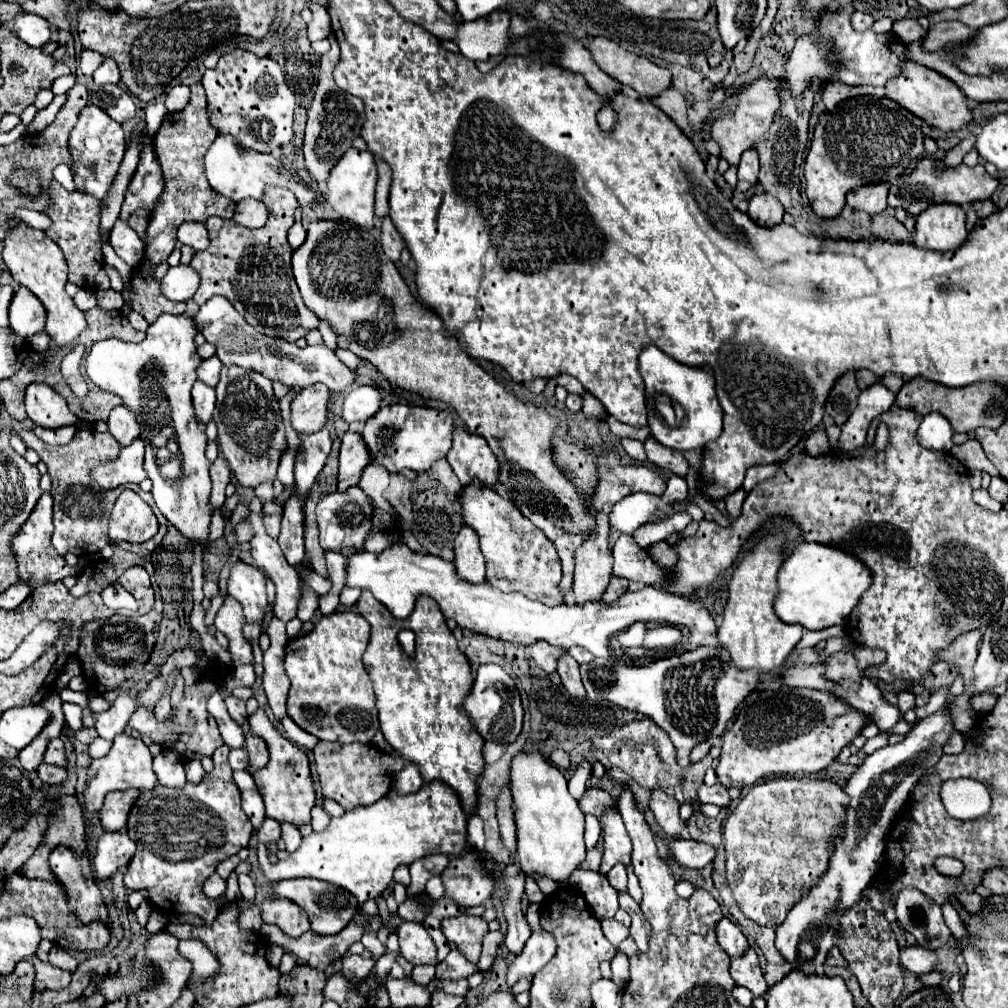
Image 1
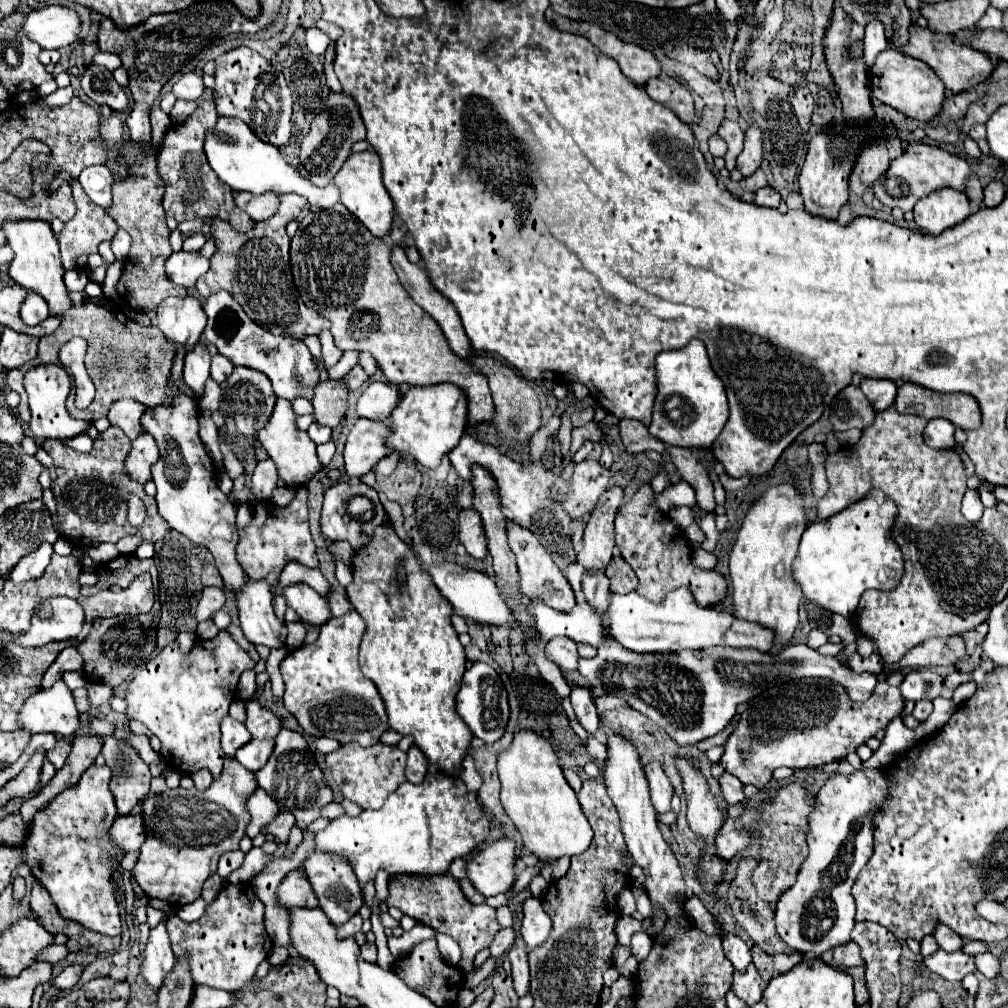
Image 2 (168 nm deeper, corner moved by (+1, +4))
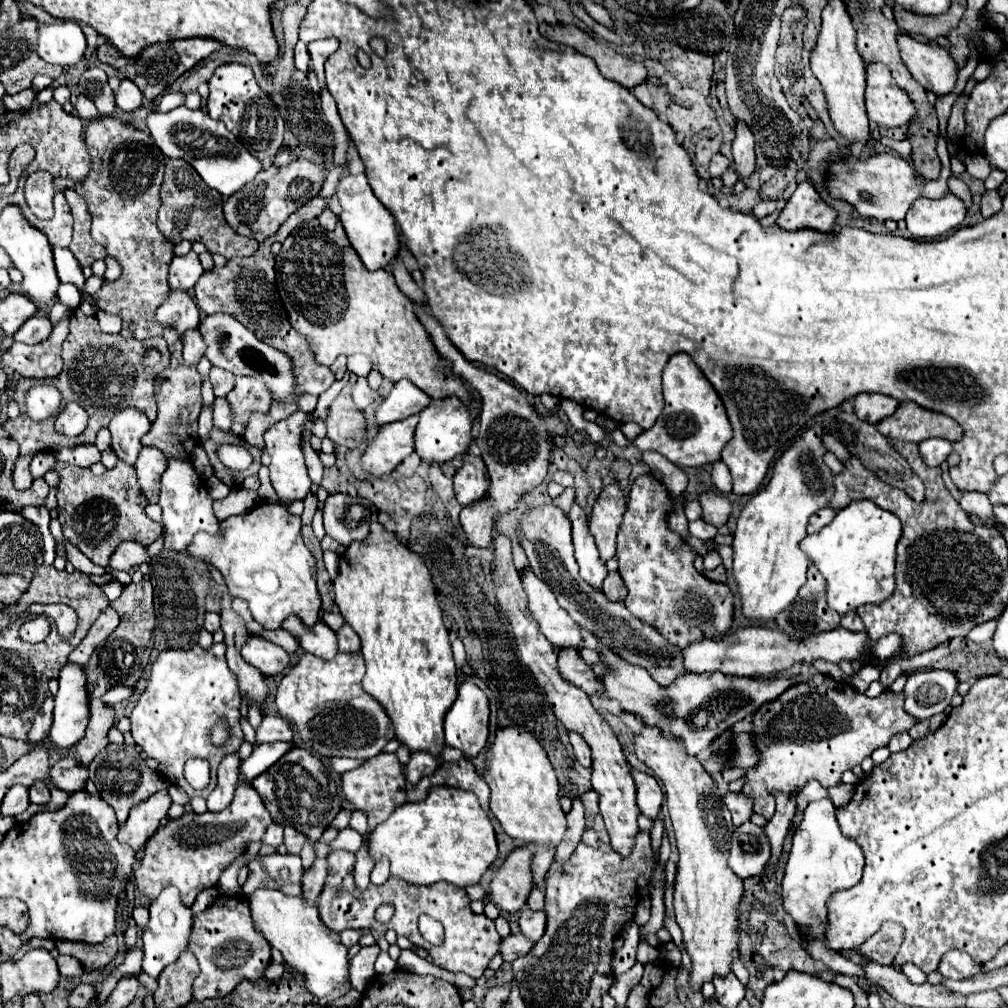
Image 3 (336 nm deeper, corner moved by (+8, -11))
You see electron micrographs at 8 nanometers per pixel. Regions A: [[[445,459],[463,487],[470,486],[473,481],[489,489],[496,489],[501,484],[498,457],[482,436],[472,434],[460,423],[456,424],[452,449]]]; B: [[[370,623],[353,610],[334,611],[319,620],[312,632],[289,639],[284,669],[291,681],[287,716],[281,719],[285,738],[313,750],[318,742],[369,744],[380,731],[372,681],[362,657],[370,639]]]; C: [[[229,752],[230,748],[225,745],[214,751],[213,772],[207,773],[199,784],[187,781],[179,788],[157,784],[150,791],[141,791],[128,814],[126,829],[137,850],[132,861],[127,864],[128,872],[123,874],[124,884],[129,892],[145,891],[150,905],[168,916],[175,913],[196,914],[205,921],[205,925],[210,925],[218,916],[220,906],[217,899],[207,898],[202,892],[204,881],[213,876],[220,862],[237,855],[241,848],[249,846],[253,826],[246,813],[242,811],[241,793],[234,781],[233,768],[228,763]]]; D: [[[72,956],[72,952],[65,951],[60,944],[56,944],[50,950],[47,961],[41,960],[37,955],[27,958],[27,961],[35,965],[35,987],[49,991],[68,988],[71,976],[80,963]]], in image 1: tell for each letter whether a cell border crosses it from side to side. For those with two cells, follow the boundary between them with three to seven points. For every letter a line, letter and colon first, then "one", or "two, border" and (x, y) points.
A: one
B: two, border (287, 716), (304, 730), (321, 740)
C: one
D: two, border (47, 960), (56, 967), (72, 972)

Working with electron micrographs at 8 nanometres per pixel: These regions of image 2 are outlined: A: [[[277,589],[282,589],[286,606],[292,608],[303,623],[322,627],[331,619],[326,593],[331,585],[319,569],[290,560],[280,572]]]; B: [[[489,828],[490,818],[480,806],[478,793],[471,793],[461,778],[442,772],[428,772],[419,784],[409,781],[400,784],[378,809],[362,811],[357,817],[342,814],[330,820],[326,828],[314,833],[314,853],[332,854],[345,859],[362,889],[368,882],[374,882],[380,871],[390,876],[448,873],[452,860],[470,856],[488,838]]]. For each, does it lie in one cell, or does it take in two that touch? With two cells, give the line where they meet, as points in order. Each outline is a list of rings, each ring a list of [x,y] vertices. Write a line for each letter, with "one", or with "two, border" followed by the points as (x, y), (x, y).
A: two, border (282, 589), (286, 585), (303, 582), (310, 585), (323, 596)
B: one

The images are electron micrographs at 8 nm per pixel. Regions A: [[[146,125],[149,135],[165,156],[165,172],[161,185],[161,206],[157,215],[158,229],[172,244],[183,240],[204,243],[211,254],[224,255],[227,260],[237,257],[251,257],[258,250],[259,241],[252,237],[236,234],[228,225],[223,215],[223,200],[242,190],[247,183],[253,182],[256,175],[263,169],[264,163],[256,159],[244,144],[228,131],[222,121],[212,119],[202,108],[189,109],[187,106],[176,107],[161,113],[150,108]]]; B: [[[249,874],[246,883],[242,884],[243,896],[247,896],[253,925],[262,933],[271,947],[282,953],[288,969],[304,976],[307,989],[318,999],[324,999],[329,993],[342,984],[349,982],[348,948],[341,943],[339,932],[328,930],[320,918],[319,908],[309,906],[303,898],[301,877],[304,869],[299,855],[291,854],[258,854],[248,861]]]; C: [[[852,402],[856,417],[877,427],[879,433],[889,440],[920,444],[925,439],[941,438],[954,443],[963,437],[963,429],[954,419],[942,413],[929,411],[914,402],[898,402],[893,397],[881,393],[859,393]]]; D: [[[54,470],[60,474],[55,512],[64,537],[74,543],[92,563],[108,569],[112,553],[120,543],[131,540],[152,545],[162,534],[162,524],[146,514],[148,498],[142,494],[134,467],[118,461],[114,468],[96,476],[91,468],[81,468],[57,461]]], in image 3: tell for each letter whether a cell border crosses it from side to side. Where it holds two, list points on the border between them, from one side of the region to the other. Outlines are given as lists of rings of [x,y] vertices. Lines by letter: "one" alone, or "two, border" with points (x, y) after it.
A: two, border (165, 158), (182, 158), (223, 199)
B: two, border (247, 896), (260, 886), (264, 886), (276, 888), (286, 894), (302, 898)
C: two, border (899, 402), (891, 414), (882, 418), (874, 425)
D: one

